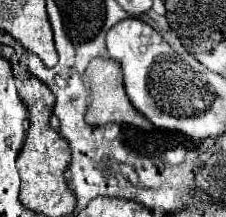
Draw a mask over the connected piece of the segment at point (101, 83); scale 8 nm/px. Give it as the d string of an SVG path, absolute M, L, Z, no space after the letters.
M95 57L85 75L91 79L91 87L93 87L93 93L91 93L91 105L87 109L87 115L85 115L85 121L89 125L105 125L105 123L129 123L129 125L135 125L139 129L145 129L149 131L153 127L153 123L143 117L135 107L133 103L127 99L127 93L125 93L125 87L123 87L123 71L121 71L121 65L115 63L113 59L107 59L107 57Z

